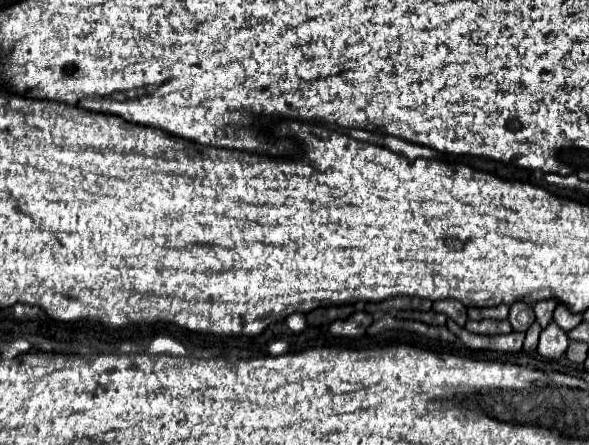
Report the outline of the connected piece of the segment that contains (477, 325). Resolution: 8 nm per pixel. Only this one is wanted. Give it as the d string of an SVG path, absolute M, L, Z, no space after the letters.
M468 320L466 330L474 334L508 334L512 326L508 320Z

